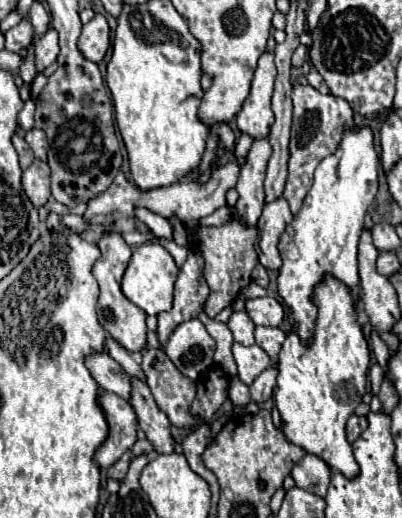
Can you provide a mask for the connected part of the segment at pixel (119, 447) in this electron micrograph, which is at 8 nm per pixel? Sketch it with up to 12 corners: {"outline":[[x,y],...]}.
{"outline":[[102,391],[110,433],[96,451],[112,467],[136,443],[136,413],[128,401]]}

